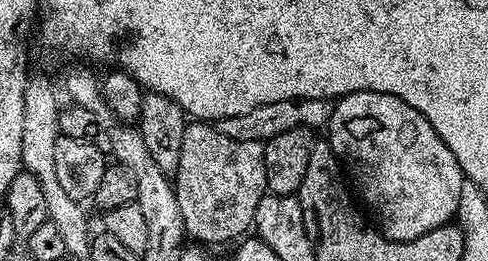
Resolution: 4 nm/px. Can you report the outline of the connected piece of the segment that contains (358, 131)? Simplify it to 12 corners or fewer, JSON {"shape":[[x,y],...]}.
{"shape":[[334,101],[325,139],[388,240],[458,217],[453,150],[409,102]]}

